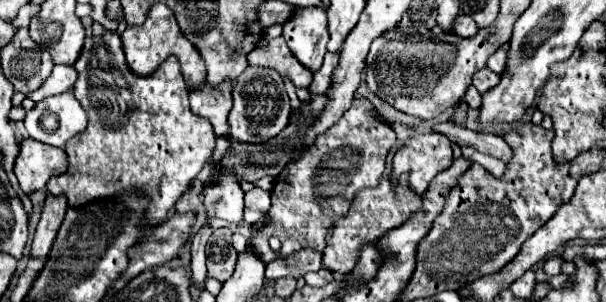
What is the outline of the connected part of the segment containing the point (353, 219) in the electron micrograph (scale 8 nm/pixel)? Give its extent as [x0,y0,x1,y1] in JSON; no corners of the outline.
[324,174,420,274]

